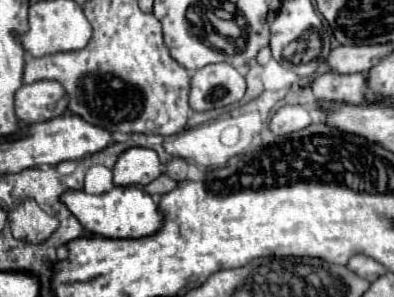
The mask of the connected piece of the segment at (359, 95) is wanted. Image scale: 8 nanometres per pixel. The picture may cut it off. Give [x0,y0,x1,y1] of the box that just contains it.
[311,72,365,104]

